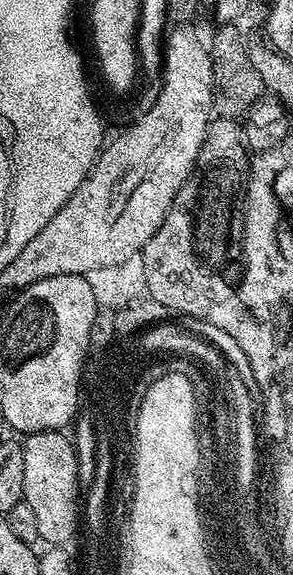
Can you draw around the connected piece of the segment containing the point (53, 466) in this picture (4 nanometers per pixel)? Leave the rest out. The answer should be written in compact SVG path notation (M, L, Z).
M42 430L26 435L21 445L25 452L23 501L29 503L37 519L37 532L47 544L67 544L81 522L79 458L75 446L63 430Z

